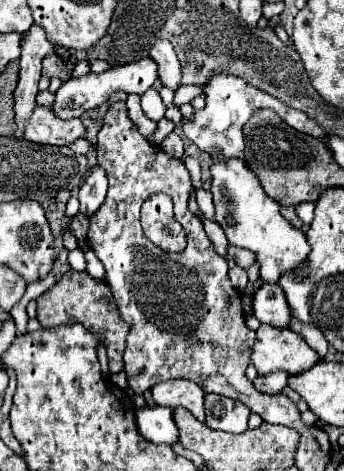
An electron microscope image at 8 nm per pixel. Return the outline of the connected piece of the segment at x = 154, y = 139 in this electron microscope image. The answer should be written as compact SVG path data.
M163 118L163 120L157 124L157 130L155 130L155 134L149 138L149 142L151 142L151 144L155 144L155 146L159 146L159 144L161 144L161 140L163 140L169 132L173 132L173 128L175 128L175 124L173 124L171 120Z

